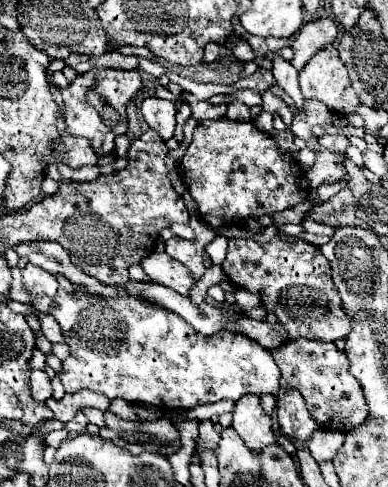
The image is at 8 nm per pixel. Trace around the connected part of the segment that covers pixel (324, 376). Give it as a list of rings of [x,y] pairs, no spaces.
[[[298,338],[288,342],[280,350],[276,348],[272,356],[282,372],[280,388],[296,388],[304,396],[308,410],[314,412],[314,418],[322,428],[336,428],[348,432],[366,420],[368,404],[362,386],[350,374],[348,358],[336,348],[334,342]]]

